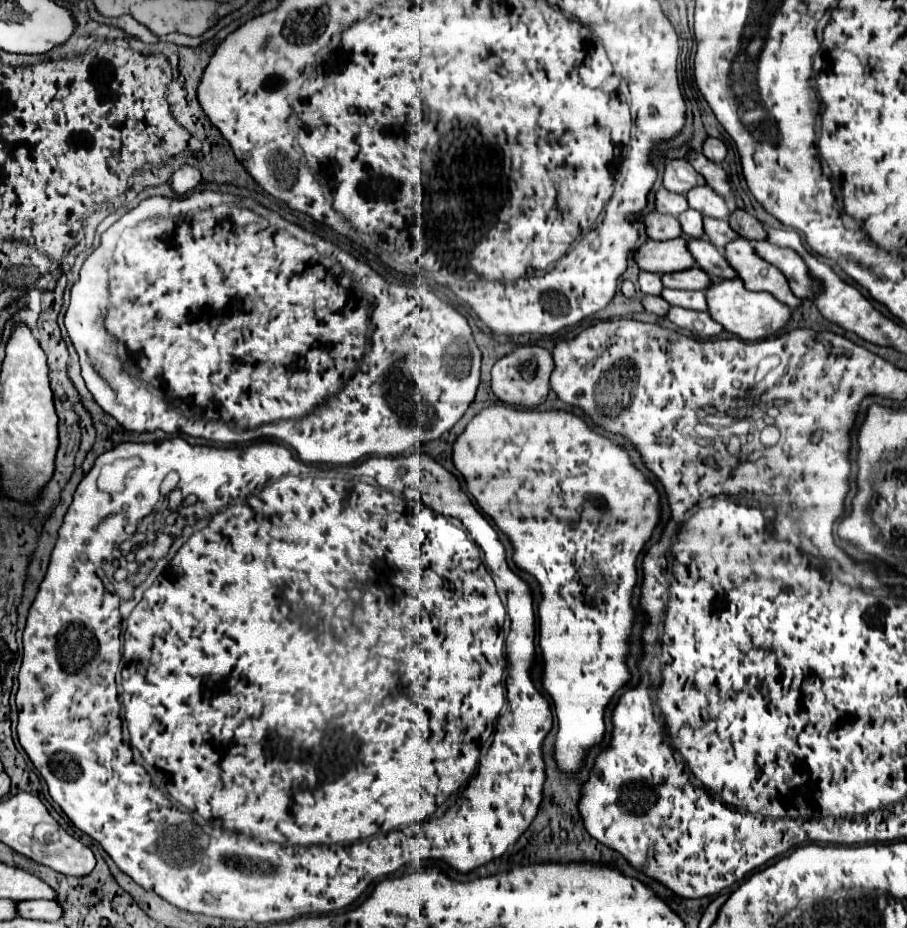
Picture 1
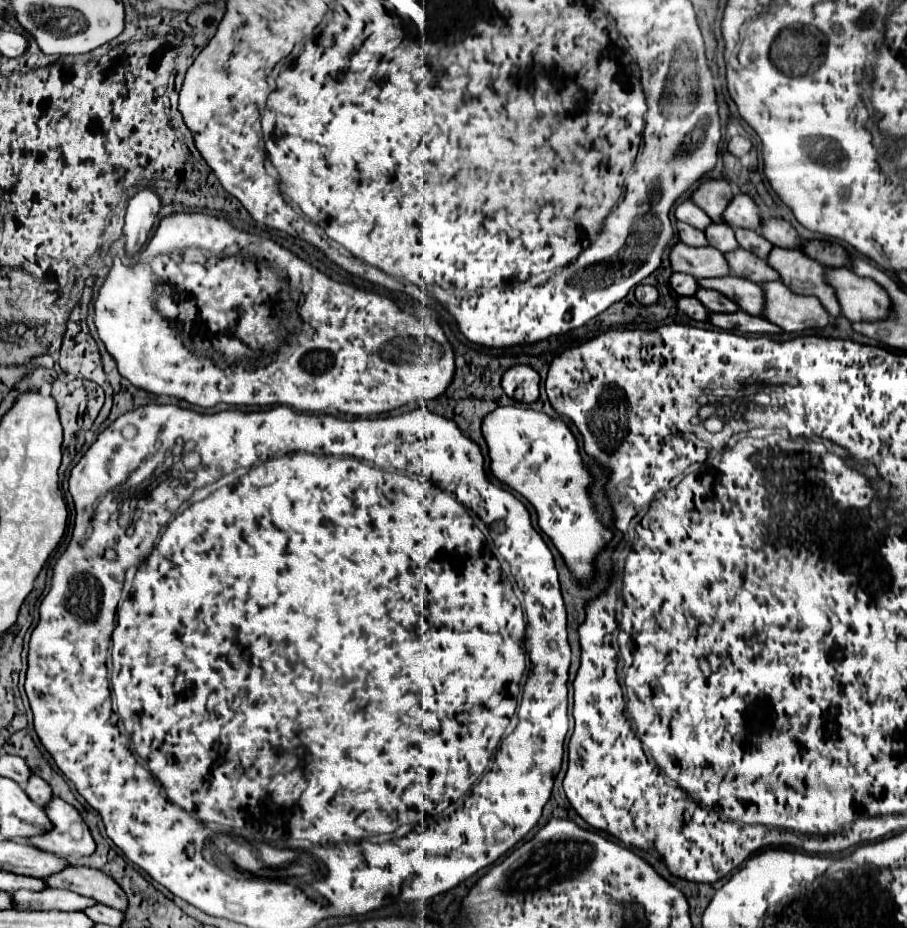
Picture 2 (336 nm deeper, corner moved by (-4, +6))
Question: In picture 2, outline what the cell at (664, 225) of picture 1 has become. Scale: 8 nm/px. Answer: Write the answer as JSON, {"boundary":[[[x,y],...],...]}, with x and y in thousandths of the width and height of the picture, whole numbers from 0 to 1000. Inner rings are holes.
{"boundary":[[[746,238],[746,251],[749,251],[749,258],[755,264],[762,264],[762,266],[777,266],[777,264],[782,264],[777,251],[766,247],[766,245],[762,245],[762,242],[757,242],[757,240]]]}

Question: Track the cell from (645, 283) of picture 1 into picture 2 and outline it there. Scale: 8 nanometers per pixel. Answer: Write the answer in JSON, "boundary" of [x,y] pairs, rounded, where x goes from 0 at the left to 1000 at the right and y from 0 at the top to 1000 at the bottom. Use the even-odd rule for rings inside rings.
{"boundary":[[[742,294],[740,296],[740,309],[744,311],[744,316],[749,318],[766,318],[766,314],[771,311],[771,305],[766,298],[757,296],[757,294]]]}

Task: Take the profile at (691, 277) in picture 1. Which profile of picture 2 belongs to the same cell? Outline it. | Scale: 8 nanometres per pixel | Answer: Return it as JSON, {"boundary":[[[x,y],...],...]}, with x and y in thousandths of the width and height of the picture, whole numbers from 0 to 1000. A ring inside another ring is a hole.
{"boundary":[[[802,296],[802,298],[791,298],[791,301],[773,301],[771,307],[777,311],[788,311],[788,314],[797,316],[799,320],[806,320],[806,324],[810,324],[819,335],[824,335],[828,339],[841,337],[841,329],[843,329],[841,309],[830,303],[824,303],[824,301],[810,298],[810,296]]]}

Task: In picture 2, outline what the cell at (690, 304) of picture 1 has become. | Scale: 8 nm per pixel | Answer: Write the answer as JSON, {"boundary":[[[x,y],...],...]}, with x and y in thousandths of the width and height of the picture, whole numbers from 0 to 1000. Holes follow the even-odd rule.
{"boundary":[[[771,311],[771,316],[766,318],[771,320],[771,324],[775,324],[775,329],[784,335],[784,337],[810,337],[815,333],[815,329],[806,322],[802,322],[797,316],[786,314],[786,311]]]}

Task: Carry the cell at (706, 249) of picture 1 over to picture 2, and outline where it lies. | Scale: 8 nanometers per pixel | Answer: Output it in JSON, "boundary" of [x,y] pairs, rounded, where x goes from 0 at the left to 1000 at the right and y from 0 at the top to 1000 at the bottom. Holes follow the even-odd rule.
{"boundary":[[[821,268],[806,270],[799,275],[806,286],[808,296],[813,296],[813,298],[821,298],[832,305],[846,305],[846,303],[859,301],[859,294],[843,279],[837,279],[830,273],[824,273]]]}

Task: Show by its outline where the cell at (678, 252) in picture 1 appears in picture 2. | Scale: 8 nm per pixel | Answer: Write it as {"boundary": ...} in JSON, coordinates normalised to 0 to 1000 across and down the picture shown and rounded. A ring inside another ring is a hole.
{"boundary":[[[746,262],[740,268],[740,290],[749,294],[760,294],[768,301],[777,298],[799,298],[804,296],[804,283],[799,275],[788,266],[760,266]]]}

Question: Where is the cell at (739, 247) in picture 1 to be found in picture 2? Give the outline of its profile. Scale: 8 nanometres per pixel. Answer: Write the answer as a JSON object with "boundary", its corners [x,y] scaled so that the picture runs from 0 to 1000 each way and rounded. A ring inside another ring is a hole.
{"boundary":[[[854,266],[846,279],[861,294],[861,303],[881,318],[899,318],[916,342],[927,337],[921,311],[910,303],[910,288],[881,268]]]}

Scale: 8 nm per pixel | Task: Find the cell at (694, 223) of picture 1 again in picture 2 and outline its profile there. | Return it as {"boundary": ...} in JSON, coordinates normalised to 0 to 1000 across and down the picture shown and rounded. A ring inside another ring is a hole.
{"boundary":[[[784,240],[777,251],[779,251],[779,258],[782,258],[782,264],[788,266],[788,268],[793,268],[795,273],[804,273],[804,270],[815,268],[815,262],[810,258],[808,245],[804,245],[804,242]]]}

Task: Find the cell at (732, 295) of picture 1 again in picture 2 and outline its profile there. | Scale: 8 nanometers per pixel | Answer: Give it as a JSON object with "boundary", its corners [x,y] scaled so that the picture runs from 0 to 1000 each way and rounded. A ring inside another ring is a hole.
{"boundary":[[[861,303],[843,305],[841,311],[846,318],[841,342],[863,352],[863,357],[879,359],[896,352],[910,352],[914,348],[914,337],[901,320],[879,318]]]}

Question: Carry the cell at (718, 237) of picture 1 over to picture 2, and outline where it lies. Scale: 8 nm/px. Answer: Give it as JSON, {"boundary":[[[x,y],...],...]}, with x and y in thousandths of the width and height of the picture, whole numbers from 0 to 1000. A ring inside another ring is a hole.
{"boundary":[[[810,247],[810,255],[819,268],[832,273],[839,279],[846,279],[852,268],[850,260],[846,260],[841,253],[837,253],[835,249],[828,249],[828,247]]]}

